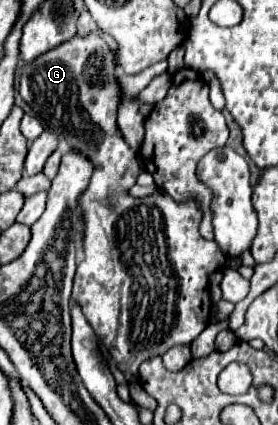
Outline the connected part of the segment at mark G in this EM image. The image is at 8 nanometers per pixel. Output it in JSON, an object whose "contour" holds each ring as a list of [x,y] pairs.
{"contour":[[[97,34],[73,36],[55,50],[25,66],[21,74],[19,94],[31,106],[47,128],[65,138],[69,150],[83,154],[93,164],[93,176],[83,190],[79,210],[83,216],[83,260],[77,264],[73,280],[73,298],[81,304],[87,322],[107,346],[111,358],[127,380],[139,380],[139,364],[147,358],[163,356],[171,346],[189,346],[207,326],[211,312],[209,274],[225,264],[225,256],[215,242],[199,236],[199,208],[193,202],[179,204],[175,200],[161,200],[161,204],[141,204],[139,198],[129,196],[129,188],[145,170],[139,152],[131,150],[117,128],[117,112],[121,104],[121,86],[115,78],[115,54],[109,44]]]}

